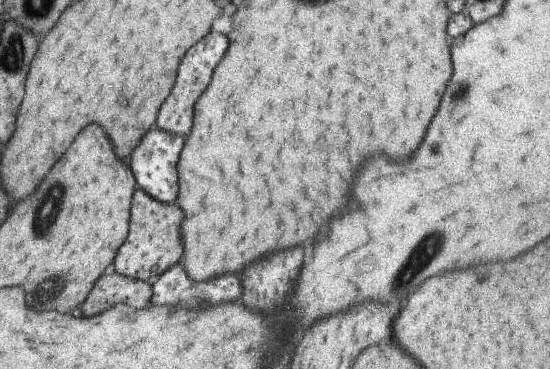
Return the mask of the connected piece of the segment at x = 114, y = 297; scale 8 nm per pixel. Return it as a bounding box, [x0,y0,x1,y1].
[81,270,150,316]

